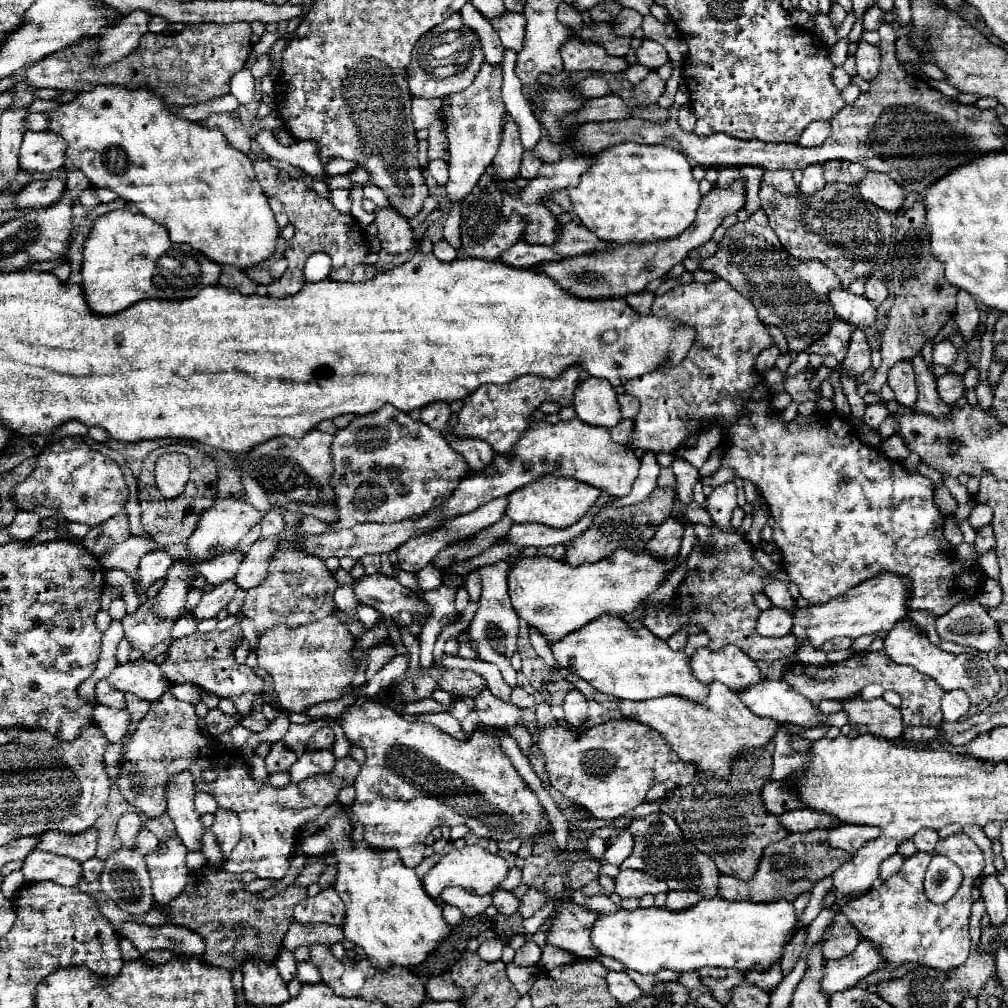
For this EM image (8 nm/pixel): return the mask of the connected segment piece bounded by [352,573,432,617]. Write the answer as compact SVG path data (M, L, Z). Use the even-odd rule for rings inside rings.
M382 573L366 575L358 579L354 585L356 597L368 605L380 611L382 615L394 615L394 613L414 613L414 615L432 615L432 609L408 587L400 585L394 577L386 577Z

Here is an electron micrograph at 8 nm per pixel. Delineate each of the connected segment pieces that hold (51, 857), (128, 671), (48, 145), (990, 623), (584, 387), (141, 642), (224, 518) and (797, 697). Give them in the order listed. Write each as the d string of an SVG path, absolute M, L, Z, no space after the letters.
M32 851L24 859L22 873L26 877L26 883L40 883L40 881L54 881L58 885L74 887L82 879L82 865L70 857L44 853L44 851Z
M138 659L118 665L108 681L122 693L132 693L144 701L158 701L166 691L170 691L172 683L160 671L154 661Z
M28 131L20 149L20 167L28 173L52 173L66 163L66 141L50 131Z
M976 597L962 601L962 605L956 605L946 617L938 617L936 633L942 641L952 641L978 651L996 651L1002 645L998 623Z
M590 377L574 391L574 409L580 421L612 429L622 421L616 389L602 379Z
M178 561L178 565L174 569L170 569L170 579L166 579L162 591L154 599L146 599L146 603L140 605L134 615L126 615L122 619L124 635L130 639L134 649L138 649L142 653L148 653L148 651L152 651L158 643L162 643L170 635L176 619L184 611L184 601L186 601L186 595L190 591L192 569L194 567L188 565L186 561Z
M220 499L216 501L214 507L210 507L208 511L202 513L202 517L198 519L198 525L196 525L196 531L188 537L188 547L190 551L200 559L204 561L206 559L206 553L210 551L210 545L218 543L222 545L222 551L232 551L236 547L236 543L254 527L262 521L264 513L258 511L256 507L252 507L248 501L244 499Z
M778 679L778 681L764 681L762 685L754 685L754 689L746 689L746 693L738 693L738 697L744 701L744 705L748 709L752 709L754 715L758 717L770 717L778 723L790 723L790 725L800 725L804 729L810 729L810 727L844 727L848 723L848 717L846 717L846 711L838 711L834 715L822 715L818 711L816 705L810 703L810 699L806 701L804 695L800 695L798 691L794 691L784 679Z

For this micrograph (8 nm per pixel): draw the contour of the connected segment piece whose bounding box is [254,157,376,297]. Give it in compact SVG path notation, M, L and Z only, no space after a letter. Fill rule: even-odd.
M264 157L254 159L254 169L256 169L256 179L262 187L262 193L266 197L274 195L284 205L284 211L288 213L288 219L296 229L294 237L288 241L288 249L284 251L284 257L288 261L288 271L278 281L268 285L270 297L296 295L304 285L304 273L302 273L304 263L316 251L324 251L326 255L332 257L332 271L330 271L332 281L366 281L376 275L376 267L368 267L360 263L366 257L368 249L364 245L364 233L356 225L352 215L342 215L340 211L334 209L334 205L328 199L322 199L314 189L306 187L300 181L288 181L288 185L280 183L278 171Z

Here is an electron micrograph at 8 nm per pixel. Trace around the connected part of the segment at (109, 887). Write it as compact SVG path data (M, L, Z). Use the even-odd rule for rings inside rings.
M140 829L136 843L138 843L136 849L120 849L106 859L106 869L100 875L100 887L108 897L112 897L112 901L122 911L130 915L146 915L154 905L154 895L152 895L151 879L145 857L146 853L152 853L158 847L158 837L152 835L148 829ZM132 873L136 874L136 879L132 879Z

